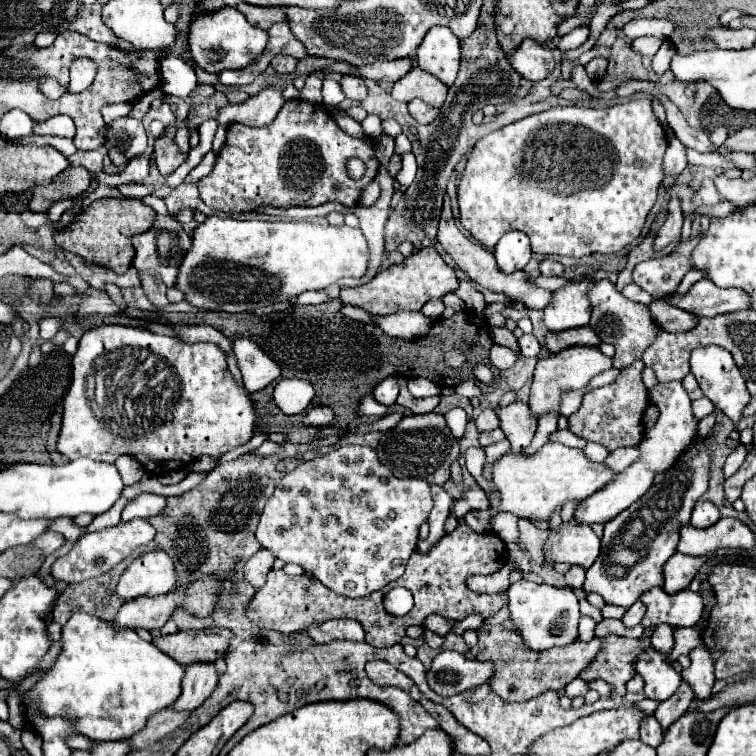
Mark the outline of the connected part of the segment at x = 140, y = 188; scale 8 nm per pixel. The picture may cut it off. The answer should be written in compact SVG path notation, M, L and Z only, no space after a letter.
M126 183L126 185L118 185L118 191L120 191L124 197L142 199L142 197L146 197L146 195L152 193L152 187L142 185L142 183Z

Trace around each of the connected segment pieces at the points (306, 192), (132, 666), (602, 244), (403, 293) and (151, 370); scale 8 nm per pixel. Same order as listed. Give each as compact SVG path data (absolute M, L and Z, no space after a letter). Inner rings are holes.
M300 99L288 101L266 127L228 125L226 145L216 155L212 173L198 181L198 189L210 209L224 213L254 211L260 205L316 207L328 201L352 207L358 203L362 187L376 177L378 169L380 161L372 137L352 137L344 133L322 105ZM352 157L362 159L366 165L360 179L348 175L346 163ZM334 185L340 185L340 189Z
M74 613L72 619L62 627L62 653L58 661L36 683L36 687L24 695L24 701L36 701L46 715L72 719L78 731L94 741L120 741L142 731L150 715L176 703L182 693L184 673L186 669L178 661L162 653L150 641L140 639L136 631L114 629L110 623L94 615Z
M630 99L618 105L612 105L608 109L586 109L586 107L554 107L548 109L544 113L536 113L530 117L524 117L516 123L510 123L498 131L488 133L486 137L482 137L466 163L466 169L462 173L460 185L458 185L458 203L460 203L460 221L462 227L476 239L480 241L486 249L494 249L494 245L498 243L498 239L508 233L508 231L520 231L524 235L528 235L532 251L534 253L544 253L544 255L568 255L568 257L584 257L584 255L592 255L592 253L618 253L622 249L626 249L642 231L646 217L650 213L650 209L656 203L656 193L658 187L664 179L662 173L662 157L666 151L668 139L666 139L666 131L664 127L658 123L650 99Z
M434 247L420 249L414 255L406 257L400 265L390 265L388 269L380 271L372 281L360 287L346 287L340 293L342 303L356 305L368 313L376 315L390 315L396 311L420 311L422 305L430 299L442 299L446 293L458 289L460 279L456 277L454 269L438 255Z
M102 325L86 331L74 355L72 387L64 397L64 419L58 451L68 459L90 457L114 463L118 455L132 455L146 471L156 473L160 461L192 463L202 455L220 457L252 439L256 409L250 393L228 371L224 351L214 343L186 345L176 337L156 335L148 329Z

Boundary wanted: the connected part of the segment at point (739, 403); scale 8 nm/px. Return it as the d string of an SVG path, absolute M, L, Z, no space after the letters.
M702 347L702 349L694 349L690 353L690 371L696 377L700 389L704 391L704 395L724 413L732 419L734 425L740 423L742 419L742 411L744 407L750 403L750 393L746 389L746 381L740 375L740 369L736 367L732 355L728 351L724 351L722 347Z

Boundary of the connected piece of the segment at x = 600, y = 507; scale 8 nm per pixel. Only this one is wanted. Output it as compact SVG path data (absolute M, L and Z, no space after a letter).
M670 381L670 383L660 383L654 389L650 389L650 401L654 405L658 405L660 409L660 417L656 421L656 425L646 431L646 435L640 441L640 459L630 465L626 471L620 473L620 479L614 479L612 483L608 483L608 487L604 487L604 491L598 491L596 495L590 495L588 499L584 499L584 503L580 503L574 511L574 521L578 525L594 525L594 523L608 523L612 521L618 513L622 513L626 507L630 507L640 495L644 495L644 491L648 491L648 487L652 485L652 479L656 473L666 471L668 467L672 467L672 459L676 459L676 455L688 447L688 439L692 439L692 435L696 435L696 421L692 417L690 411L690 399L688 393L682 385L682 381Z

